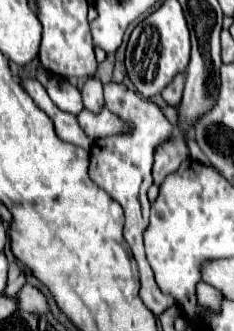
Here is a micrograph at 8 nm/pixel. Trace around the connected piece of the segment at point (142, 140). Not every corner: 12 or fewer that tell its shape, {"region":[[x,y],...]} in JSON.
{"region":[[116,82],[104,106],[130,132],[92,142],[88,174],[124,210],[140,298],[162,314],[142,232],[154,152],[174,128],[162,110]]}

